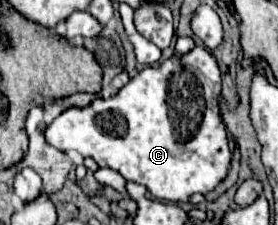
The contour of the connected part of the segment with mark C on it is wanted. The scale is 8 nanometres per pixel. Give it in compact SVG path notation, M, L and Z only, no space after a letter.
M193 46L183 56L173 54L157 66L143 68L111 98L95 98L89 106L67 108L47 126L45 140L65 154L79 152L91 156L101 168L111 168L125 180L145 186L159 200L189 202L195 192L205 194L213 190L229 170L231 150L219 114L219 96L221 72L215 56L207 48Z

